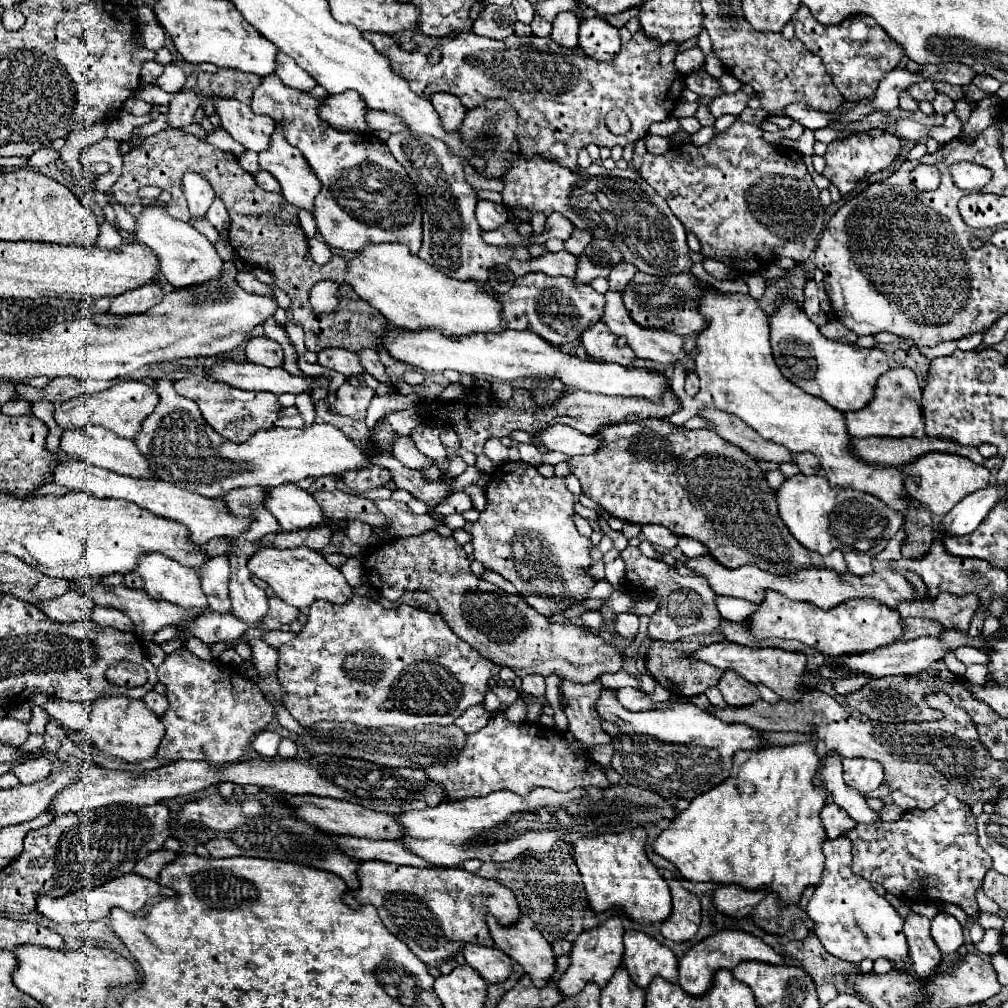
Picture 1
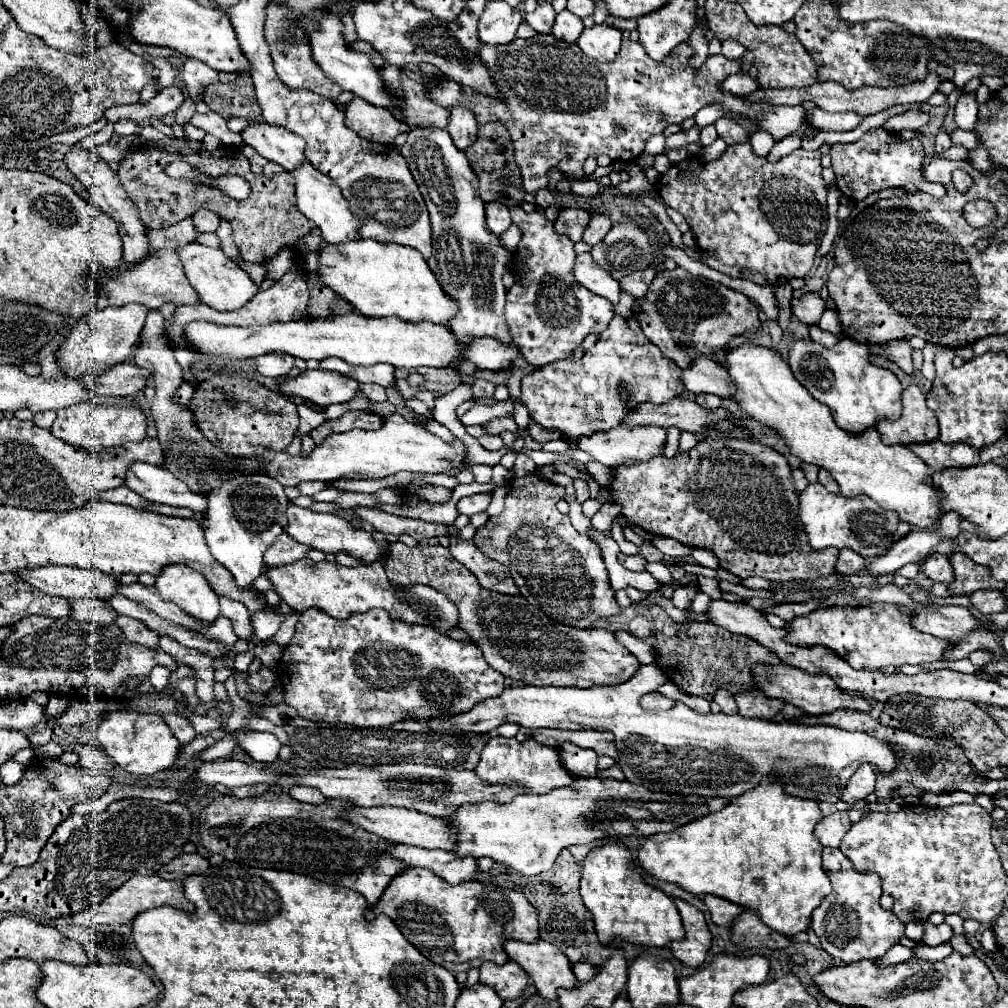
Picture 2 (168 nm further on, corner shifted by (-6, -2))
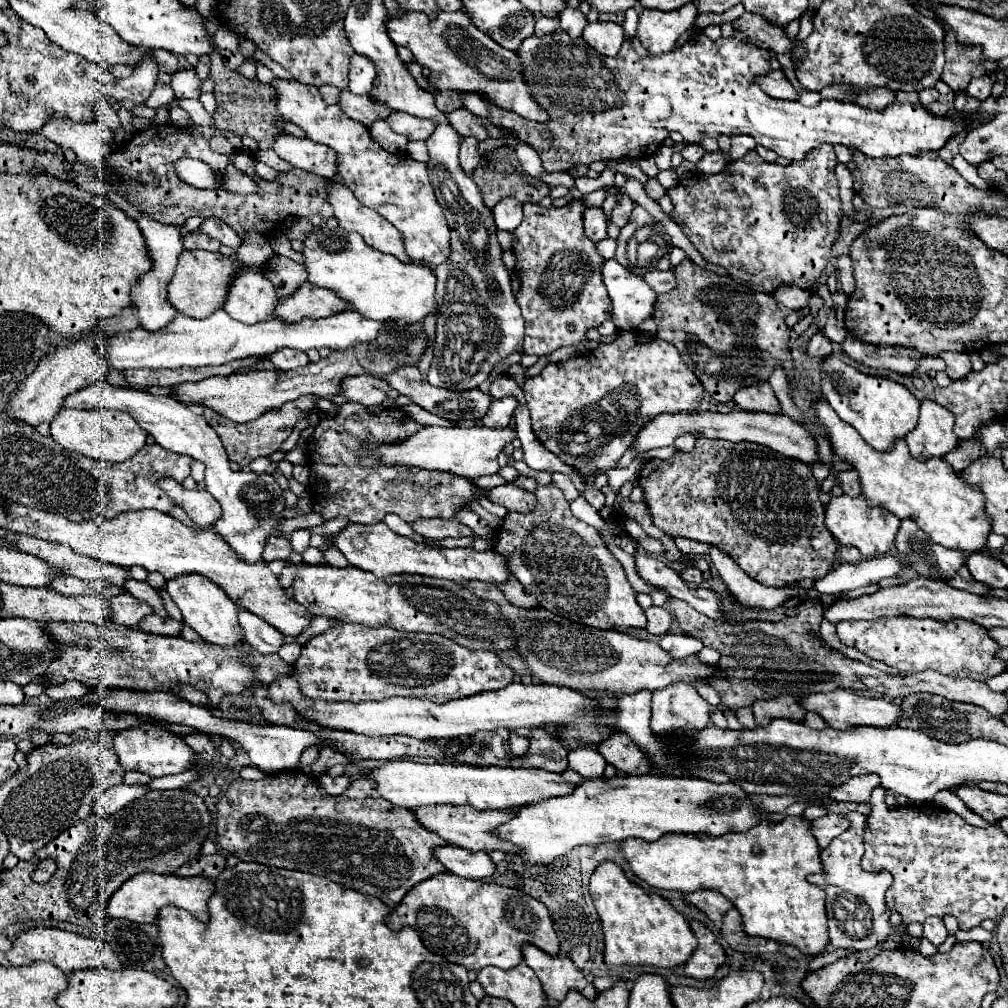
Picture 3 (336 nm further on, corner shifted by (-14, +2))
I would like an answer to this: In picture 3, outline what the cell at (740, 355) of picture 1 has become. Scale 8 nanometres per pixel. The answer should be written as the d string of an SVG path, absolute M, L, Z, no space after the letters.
M816 399L812 409L830 441L832 453L850 463L852 469L860 475L862 495L866 497L868 505L884 507L900 519L914 519L932 541L948 549L974 553L986 547L986 535L992 531L992 527L984 515L984 495L976 491L976 487L962 483L958 473L952 471L944 459L914 459L908 453L904 439L898 439L890 451L876 451L834 413L826 399Z

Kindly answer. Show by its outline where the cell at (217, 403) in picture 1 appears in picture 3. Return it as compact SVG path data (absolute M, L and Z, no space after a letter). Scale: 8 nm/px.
M298 397L296 401L290 401L278 409L270 409L266 411L264 415L260 415L258 419L254 421L248 421L248 423L234 423L234 421L228 421L226 417L222 417L220 413L216 413L210 421L212 429L218 433L218 437L222 439L224 443L224 449L228 453L228 459L230 461L236 461L238 465L250 465L250 461L254 461L256 457L262 457L262 455L270 455L274 451L280 449L280 445L288 439L288 435L292 433L292 427L294 423L300 419L300 417L306 417L312 409L314 409L316 401L312 397Z

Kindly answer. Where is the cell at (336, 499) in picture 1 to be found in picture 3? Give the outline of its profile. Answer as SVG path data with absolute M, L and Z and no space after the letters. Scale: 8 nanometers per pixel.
M420 519L410 523L410 527L428 539L446 539L446 537L472 537L472 531L458 523L456 519Z

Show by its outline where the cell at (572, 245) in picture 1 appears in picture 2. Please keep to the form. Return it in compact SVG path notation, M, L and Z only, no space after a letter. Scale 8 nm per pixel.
M602 211L592 213L592 219L584 231L584 243L596 245L598 241L602 241L606 237L610 227L612 227L612 221L608 221L608 213L602 213Z

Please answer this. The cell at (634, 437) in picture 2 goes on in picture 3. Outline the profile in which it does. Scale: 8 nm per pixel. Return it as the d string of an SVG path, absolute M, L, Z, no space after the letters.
M694 411L694 413L664 413L660 417L654 417L644 425L630 447L634 457L638 461L644 461L644 455L652 449L674 445L674 441L690 433L694 437L706 437L706 439L728 439L728 441L752 441L758 445L766 445L778 453L784 453L786 457L796 457L798 461L806 461L808 465L820 461L818 451L814 445L814 439L810 433L796 421L792 421L788 415L770 415L770 413L754 413L754 411L730 411L730 413L712 413L712 411Z

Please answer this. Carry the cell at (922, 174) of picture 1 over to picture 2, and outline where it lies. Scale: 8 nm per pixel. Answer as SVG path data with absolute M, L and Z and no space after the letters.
M884 129L868 131L864 137L860 137L854 143L844 145L832 145L830 151L832 157L832 169L836 173L836 187L850 199L862 201L874 191L882 191L888 187L902 187L906 193L930 193L934 197L944 197L946 189L940 183L926 181L922 177L922 165L924 165L924 149L920 139L910 141L894 141L894 135Z

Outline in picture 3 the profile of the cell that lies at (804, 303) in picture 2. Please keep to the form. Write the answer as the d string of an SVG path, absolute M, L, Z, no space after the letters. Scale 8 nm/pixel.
M780 285L772 295L778 299L778 303L782 303L784 307L794 309L794 311L800 311L800 309L808 307L810 297L812 297L810 291L804 291L796 285Z

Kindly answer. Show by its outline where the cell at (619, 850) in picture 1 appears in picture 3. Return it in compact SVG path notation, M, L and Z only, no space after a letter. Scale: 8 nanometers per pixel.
M604 861L592 873L590 895L602 921L606 945L604 961L608 967L622 963L676 967L686 963L698 945L688 921L672 907L668 899L632 883L612 861Z

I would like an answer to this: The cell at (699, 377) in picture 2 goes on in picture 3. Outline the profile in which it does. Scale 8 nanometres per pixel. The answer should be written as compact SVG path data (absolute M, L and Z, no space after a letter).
M758 383L750 387L740 387L734 393L734 401L744 411L766 411L766 413L780 413L780 403L774 397L774 391L768 383Z

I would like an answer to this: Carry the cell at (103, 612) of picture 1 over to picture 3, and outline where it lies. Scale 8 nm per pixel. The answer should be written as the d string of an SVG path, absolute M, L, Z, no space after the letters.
M152 613L150 617L144 617L138 627L140 627L140 631L154 633L154 635L180 635L182 623L174 621L174 619L162 619Z

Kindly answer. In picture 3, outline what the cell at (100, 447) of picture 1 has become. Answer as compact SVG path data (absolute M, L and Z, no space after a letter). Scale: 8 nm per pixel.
M162 477L156 481L160 489L176 503L180 505L188 517L198 525L198 527L210 527L216 523L216 517L220 517L222 509L220 503L206 491L206 489L186 489L180 481L174 477Z

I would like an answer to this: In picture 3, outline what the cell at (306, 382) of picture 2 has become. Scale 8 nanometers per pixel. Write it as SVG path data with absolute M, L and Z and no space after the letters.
M356 375L356 377L346 377L340 383L340 395L344 395L348 401L356 401L364 407L380 405L386 397L398 397L388 383L384 383L378 377L372 375Z

